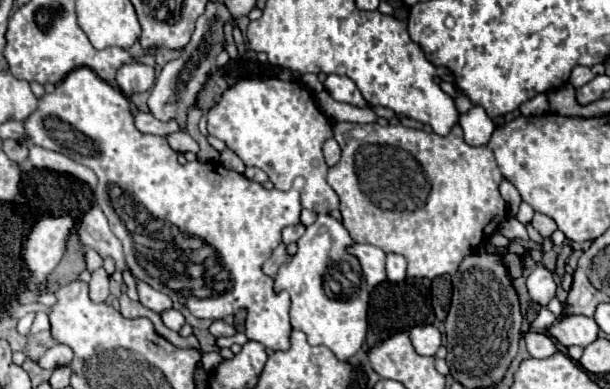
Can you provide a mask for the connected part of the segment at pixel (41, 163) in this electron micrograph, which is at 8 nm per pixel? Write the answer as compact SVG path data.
M30 145L28 161L38 169L50 169L50 171L58 171L58 173L68 173L68 175L76 177L78 181L88 183L90 189L96 189L98 179L96 179L94 171L90 171L90 167L86 167L86 165L80 165L80 163L72 161L70 157L66 157L62 153L56 153L56 151L38 147L38 145Z

